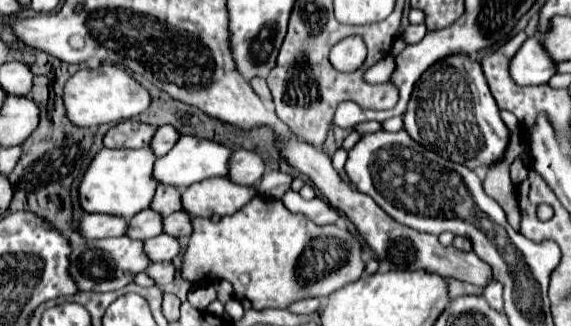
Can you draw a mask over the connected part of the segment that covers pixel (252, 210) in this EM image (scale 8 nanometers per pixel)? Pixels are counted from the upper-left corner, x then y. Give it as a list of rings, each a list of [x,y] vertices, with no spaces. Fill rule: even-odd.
[[[251,198],[243,208],[239,208],[233,216],[223,216],[221,220],[211,220],[211,218],[191,218],[193,224],[193,234],[189,236],[189,244],[183,252],[183,264],[179,268],[181,278],[191,282],[191,284],[209,284],[213,280],[227,280],[233,284],[235,298],[247,308],[253,310],[263,310],[263,308],[285,308],[295,300],[301,298],[321,298],[329,296],[337,288],[359,280],[365,264],[361,260],[361,246],[355,236],[351,236],[347,230],[339,230],[337,226],[317,226],[313,224],[307,216],[301,214],[291,214],[281,200],[265,200],[265,198]],[[313,238],[337,238],[347,246],[347,256],[345,260],[333,268],[333,270],[323,270],[317,278],[307,278],[301,272],[301,258],[303,250],[309,246]]]

